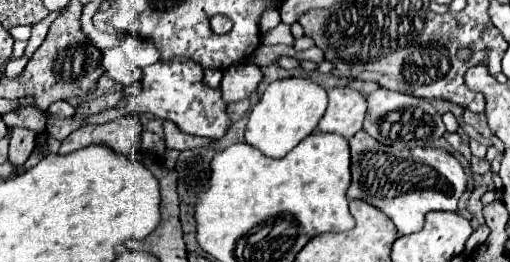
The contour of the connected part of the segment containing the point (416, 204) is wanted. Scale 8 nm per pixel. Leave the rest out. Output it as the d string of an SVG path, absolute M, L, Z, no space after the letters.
M358 130L350 140L350 152L352 152L352 184L348 188L348 198L360 198L376 208L384 210L384 214L394 222L398 228L398 234L412 234L424 226L424 216L434 210L456 210L458 200L466 192L468 176L464 172L464 166L456 156L446 152L444 148L412 148L412 150L396 150L390 146L384 146L376 142L372 136L368 136L364 130Z

